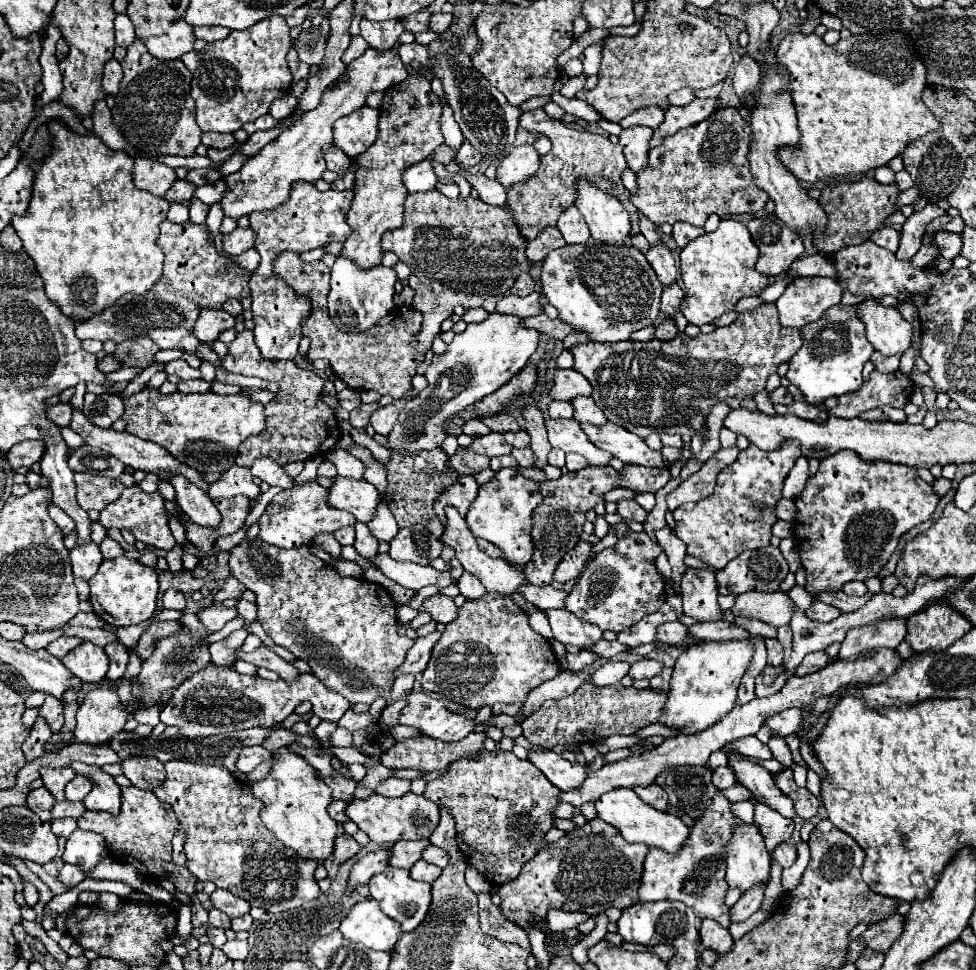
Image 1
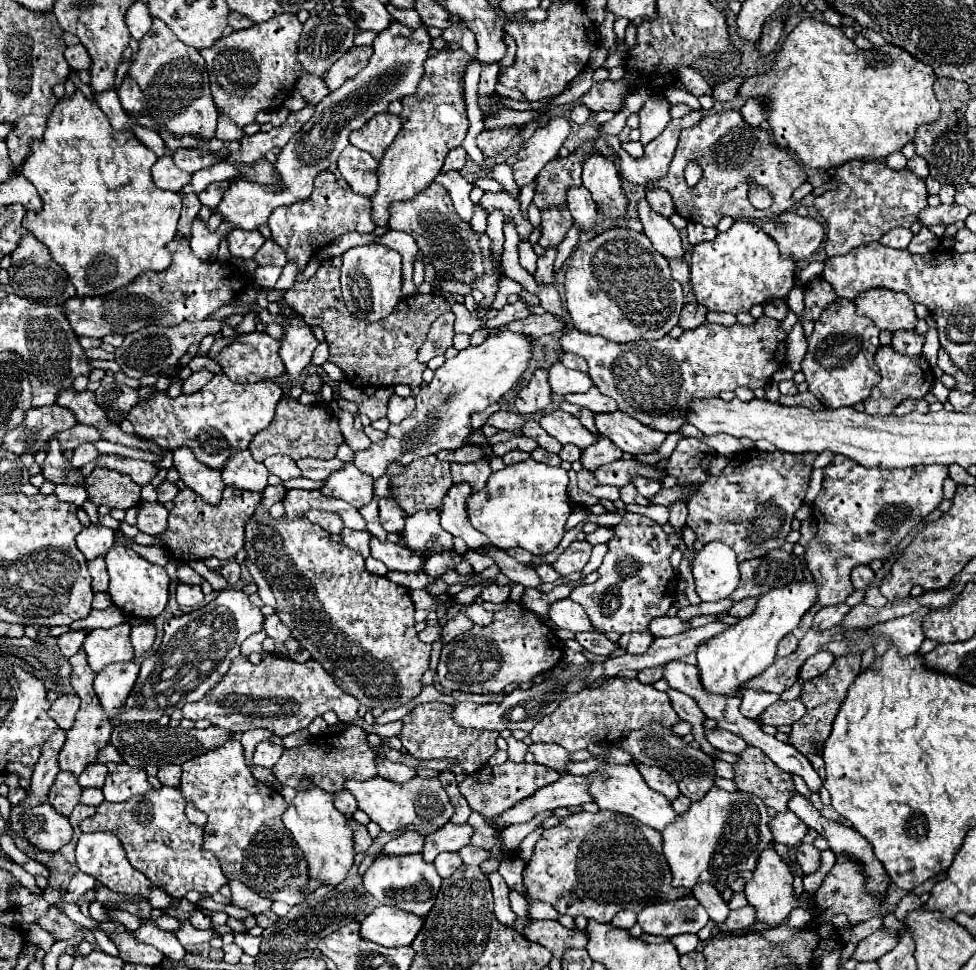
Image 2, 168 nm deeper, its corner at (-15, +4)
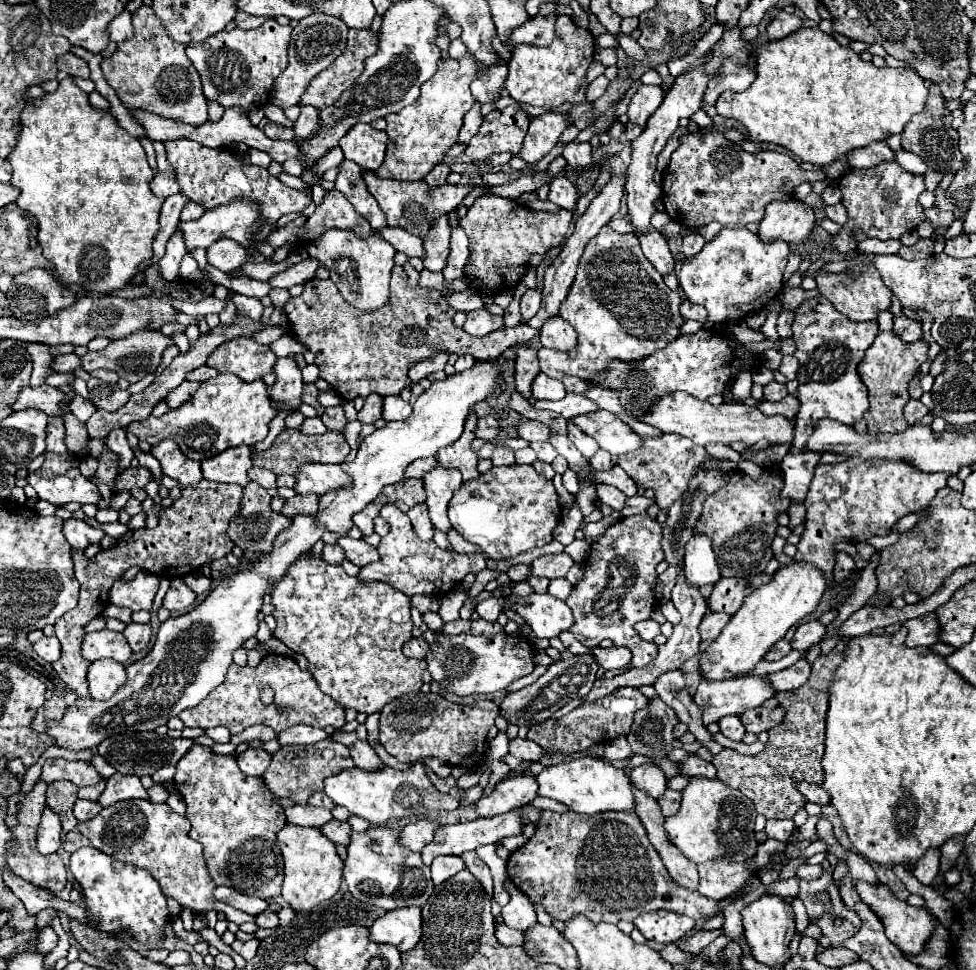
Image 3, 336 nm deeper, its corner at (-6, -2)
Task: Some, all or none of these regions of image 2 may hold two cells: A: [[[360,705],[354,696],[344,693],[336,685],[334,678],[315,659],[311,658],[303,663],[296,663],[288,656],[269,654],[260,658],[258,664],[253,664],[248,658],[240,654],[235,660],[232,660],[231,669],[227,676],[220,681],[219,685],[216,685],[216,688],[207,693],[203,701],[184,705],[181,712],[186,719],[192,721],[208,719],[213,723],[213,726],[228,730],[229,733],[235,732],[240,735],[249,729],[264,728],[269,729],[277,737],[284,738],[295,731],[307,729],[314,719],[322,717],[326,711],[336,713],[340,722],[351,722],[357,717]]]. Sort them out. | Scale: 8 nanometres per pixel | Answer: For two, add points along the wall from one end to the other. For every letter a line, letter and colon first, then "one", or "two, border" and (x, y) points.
A: one

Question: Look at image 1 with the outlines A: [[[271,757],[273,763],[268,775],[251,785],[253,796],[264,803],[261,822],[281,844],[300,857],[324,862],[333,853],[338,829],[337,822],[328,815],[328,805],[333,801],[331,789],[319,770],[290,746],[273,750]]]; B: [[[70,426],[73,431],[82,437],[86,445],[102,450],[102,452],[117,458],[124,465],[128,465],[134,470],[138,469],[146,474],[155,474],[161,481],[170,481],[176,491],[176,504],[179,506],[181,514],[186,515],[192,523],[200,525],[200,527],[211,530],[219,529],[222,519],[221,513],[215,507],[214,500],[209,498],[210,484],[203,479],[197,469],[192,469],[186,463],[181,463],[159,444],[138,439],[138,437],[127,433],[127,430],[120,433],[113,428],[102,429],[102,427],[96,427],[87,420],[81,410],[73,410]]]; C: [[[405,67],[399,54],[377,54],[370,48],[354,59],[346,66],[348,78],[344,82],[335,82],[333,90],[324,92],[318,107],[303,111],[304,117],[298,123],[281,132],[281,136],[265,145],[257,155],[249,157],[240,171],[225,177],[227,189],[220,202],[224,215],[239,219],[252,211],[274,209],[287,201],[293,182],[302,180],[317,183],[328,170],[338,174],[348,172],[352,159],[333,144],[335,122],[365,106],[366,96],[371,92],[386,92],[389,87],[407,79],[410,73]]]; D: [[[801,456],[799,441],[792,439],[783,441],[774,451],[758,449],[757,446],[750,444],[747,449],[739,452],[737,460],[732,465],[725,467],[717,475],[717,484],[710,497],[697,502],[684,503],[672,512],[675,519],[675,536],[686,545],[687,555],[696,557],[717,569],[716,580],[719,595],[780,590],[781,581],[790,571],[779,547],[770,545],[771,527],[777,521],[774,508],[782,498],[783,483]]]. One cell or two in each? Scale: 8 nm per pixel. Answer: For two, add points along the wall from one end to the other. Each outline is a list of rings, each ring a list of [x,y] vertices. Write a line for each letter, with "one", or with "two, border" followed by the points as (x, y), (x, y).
A: one
B: two, border (170, 480), (174, 475), (181, 474), (192, 484), (207, 492)
C: two, border (332, 144), (323, 154), (327, 170)
D: two, border (769, 544), (761, 548), (742, 551), (717, 571)

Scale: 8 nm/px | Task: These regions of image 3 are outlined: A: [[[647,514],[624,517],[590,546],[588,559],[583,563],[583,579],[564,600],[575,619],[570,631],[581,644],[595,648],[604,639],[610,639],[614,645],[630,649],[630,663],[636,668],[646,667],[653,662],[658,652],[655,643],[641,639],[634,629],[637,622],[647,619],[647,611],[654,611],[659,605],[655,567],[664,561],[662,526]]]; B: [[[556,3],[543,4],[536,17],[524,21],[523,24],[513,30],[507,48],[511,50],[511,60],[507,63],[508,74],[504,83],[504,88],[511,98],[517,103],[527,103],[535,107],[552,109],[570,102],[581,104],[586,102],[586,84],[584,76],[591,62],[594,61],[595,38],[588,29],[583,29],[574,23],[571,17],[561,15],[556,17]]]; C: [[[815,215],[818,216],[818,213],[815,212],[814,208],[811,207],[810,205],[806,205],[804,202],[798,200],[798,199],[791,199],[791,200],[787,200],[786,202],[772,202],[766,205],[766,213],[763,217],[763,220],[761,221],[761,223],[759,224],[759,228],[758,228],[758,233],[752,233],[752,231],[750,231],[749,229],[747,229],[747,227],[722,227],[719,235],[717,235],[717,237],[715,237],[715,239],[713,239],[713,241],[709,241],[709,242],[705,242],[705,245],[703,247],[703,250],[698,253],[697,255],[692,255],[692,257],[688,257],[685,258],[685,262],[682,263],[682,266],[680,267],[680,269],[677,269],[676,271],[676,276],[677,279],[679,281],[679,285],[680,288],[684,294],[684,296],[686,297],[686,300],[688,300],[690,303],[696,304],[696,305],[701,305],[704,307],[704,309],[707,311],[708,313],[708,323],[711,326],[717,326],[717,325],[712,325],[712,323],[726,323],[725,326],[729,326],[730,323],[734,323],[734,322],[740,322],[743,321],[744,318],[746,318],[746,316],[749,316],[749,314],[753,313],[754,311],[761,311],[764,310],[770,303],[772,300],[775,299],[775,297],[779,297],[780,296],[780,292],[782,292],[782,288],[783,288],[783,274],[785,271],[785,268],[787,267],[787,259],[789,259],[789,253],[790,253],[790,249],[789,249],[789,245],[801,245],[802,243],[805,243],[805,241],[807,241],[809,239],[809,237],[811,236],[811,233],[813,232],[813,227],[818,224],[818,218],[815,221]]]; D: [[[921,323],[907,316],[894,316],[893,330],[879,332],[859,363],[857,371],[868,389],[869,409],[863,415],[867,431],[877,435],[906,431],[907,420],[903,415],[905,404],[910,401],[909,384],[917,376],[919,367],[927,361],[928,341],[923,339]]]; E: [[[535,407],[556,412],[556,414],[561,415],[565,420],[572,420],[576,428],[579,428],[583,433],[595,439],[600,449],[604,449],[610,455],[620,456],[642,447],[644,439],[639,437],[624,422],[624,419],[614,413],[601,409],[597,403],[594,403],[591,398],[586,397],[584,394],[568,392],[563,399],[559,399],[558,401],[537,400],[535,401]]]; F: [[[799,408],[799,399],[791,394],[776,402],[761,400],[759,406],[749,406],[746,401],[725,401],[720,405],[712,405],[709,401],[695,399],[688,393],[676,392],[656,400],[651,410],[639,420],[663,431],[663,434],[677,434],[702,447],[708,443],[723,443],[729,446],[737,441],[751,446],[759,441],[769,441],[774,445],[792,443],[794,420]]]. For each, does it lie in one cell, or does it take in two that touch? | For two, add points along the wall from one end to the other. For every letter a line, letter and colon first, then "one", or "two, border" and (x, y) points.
A: one
B: two, border (556, 17), (554, 34), (549, 44), (538, 46), (531, 42), (520, 42), (510, 49)
C: two, border (755, 234), (765, 242), (783, 240), (789, 244)
D: two, border (893, 330), (904, 342), (914, 342), (922, 338)
E: two, border (599, 407), (591, 413), (579, 414), (572, 420)
F: two, border (758, 406), (765, 414), (782, 414), (793, 420)

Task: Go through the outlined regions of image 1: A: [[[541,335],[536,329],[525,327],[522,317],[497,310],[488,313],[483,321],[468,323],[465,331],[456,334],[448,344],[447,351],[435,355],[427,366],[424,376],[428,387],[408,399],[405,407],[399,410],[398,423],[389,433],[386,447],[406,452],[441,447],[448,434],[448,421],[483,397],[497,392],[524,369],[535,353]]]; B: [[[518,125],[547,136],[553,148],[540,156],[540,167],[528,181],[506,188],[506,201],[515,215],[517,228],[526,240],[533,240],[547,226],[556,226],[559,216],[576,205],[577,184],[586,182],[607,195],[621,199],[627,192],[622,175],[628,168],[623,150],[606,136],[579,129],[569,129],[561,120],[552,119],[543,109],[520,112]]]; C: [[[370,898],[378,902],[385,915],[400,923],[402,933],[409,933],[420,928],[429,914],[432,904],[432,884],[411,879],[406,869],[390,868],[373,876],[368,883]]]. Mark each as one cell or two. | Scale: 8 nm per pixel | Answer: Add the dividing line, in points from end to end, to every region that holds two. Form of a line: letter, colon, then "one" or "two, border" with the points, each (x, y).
A: one
B: one
C: one

